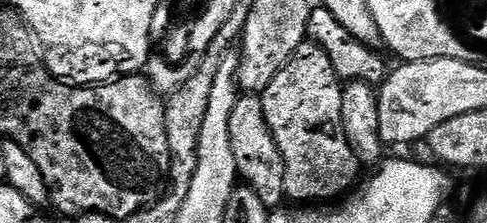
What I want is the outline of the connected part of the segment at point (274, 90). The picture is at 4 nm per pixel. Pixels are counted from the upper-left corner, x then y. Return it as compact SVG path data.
M304 41L286 62L284 69L280 69L276 77L272 77L272 85L261 92L268 129L272 129L272 137L276 137L276 145L280 145L280 153L284 157L286 199L295 204L322 205L325 204L322 203L325 199L341 200L359 182L360 164L352 153L352 145L348 145L348 137L344 137L344 125L340 117L343 86L343 80L338 78L336 69L332 69L332 61L328 61L324 49L320 49L320 45Z

